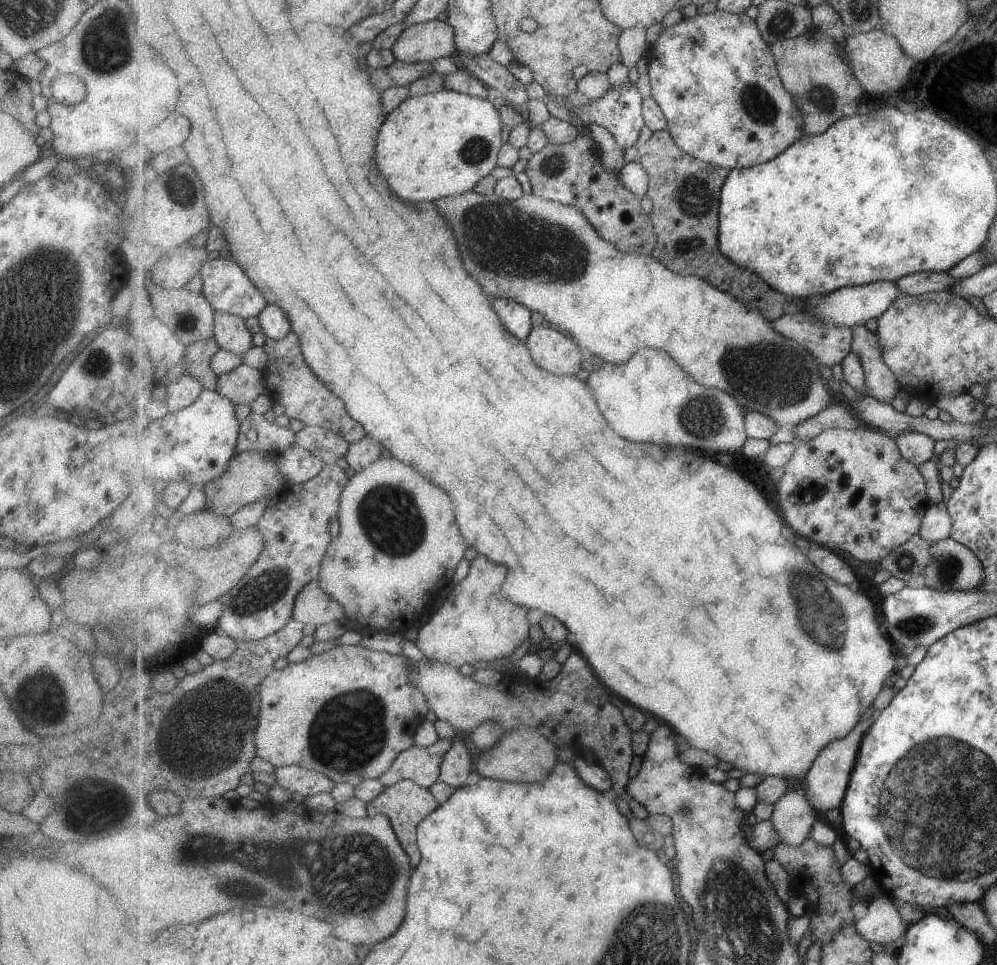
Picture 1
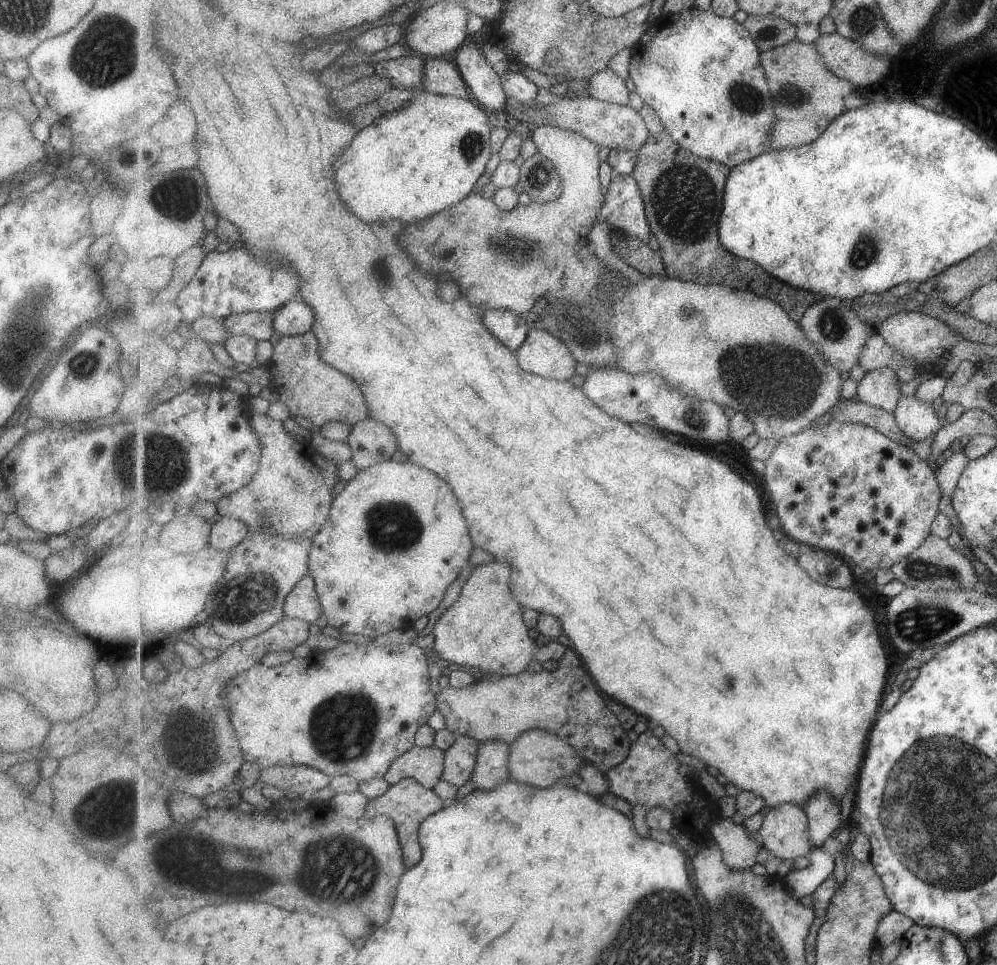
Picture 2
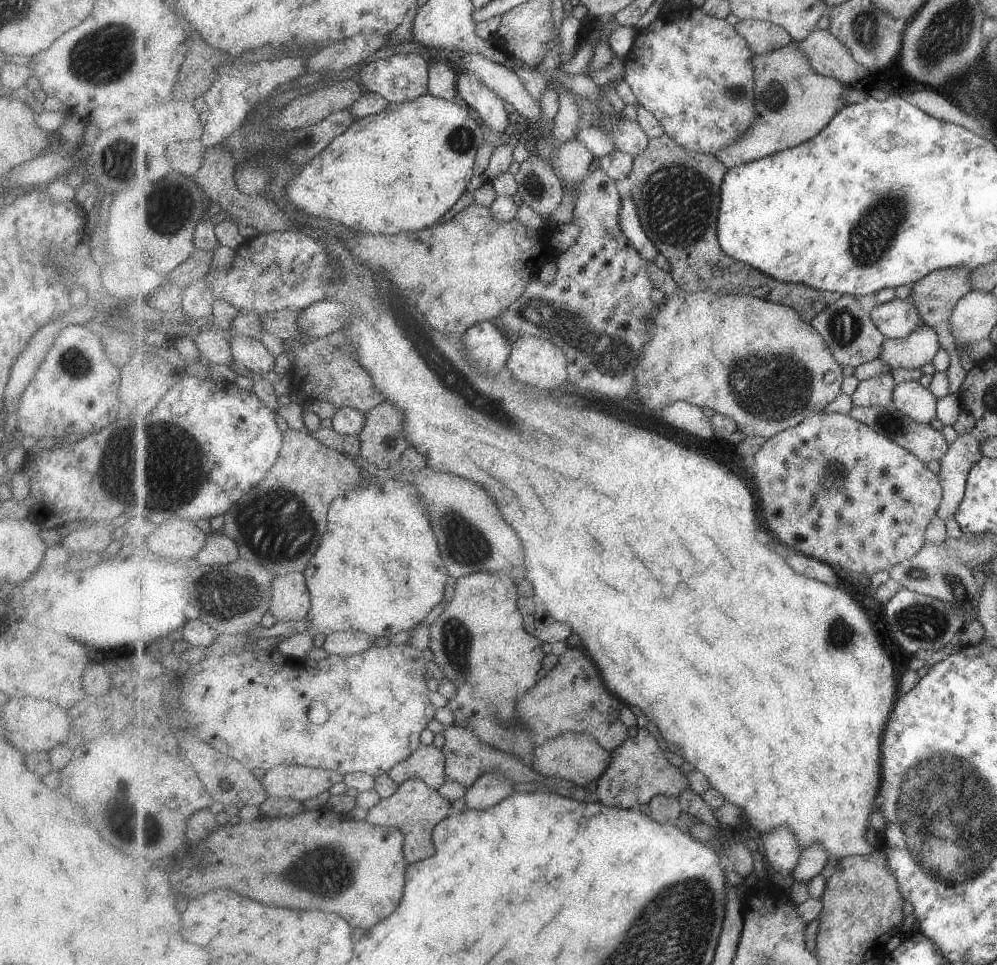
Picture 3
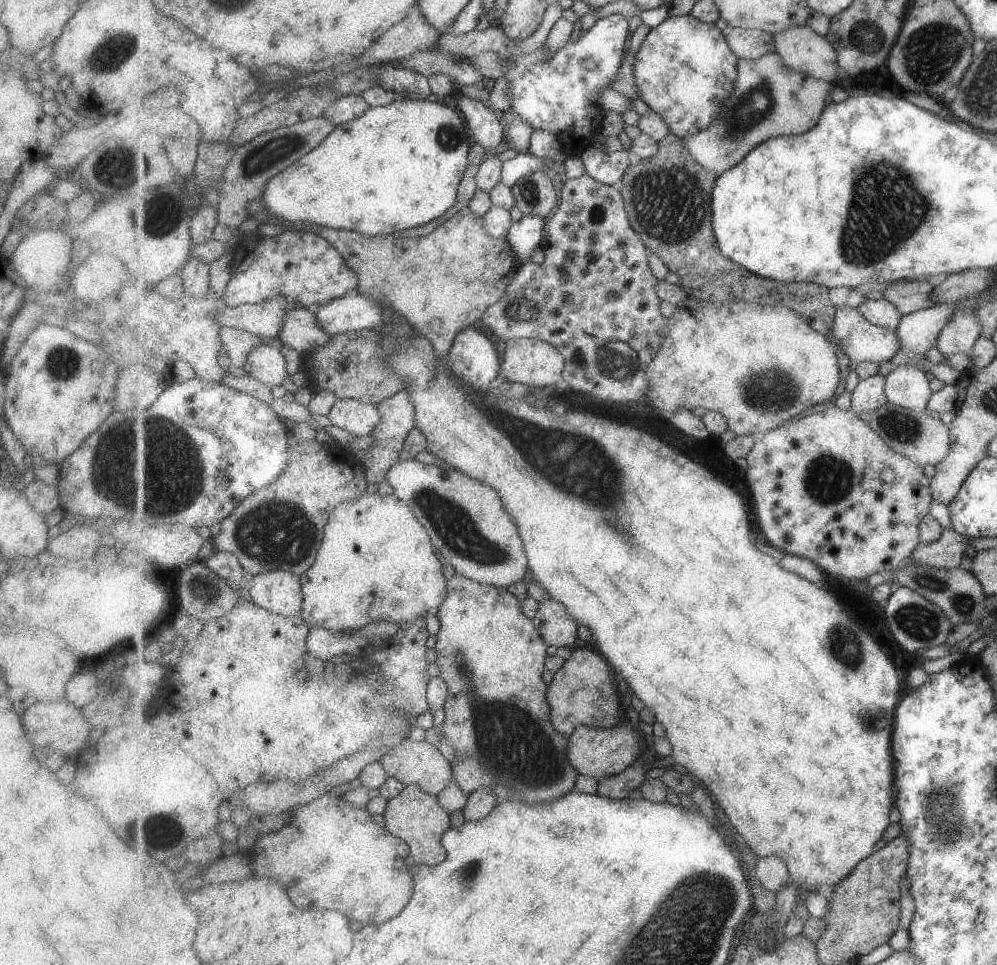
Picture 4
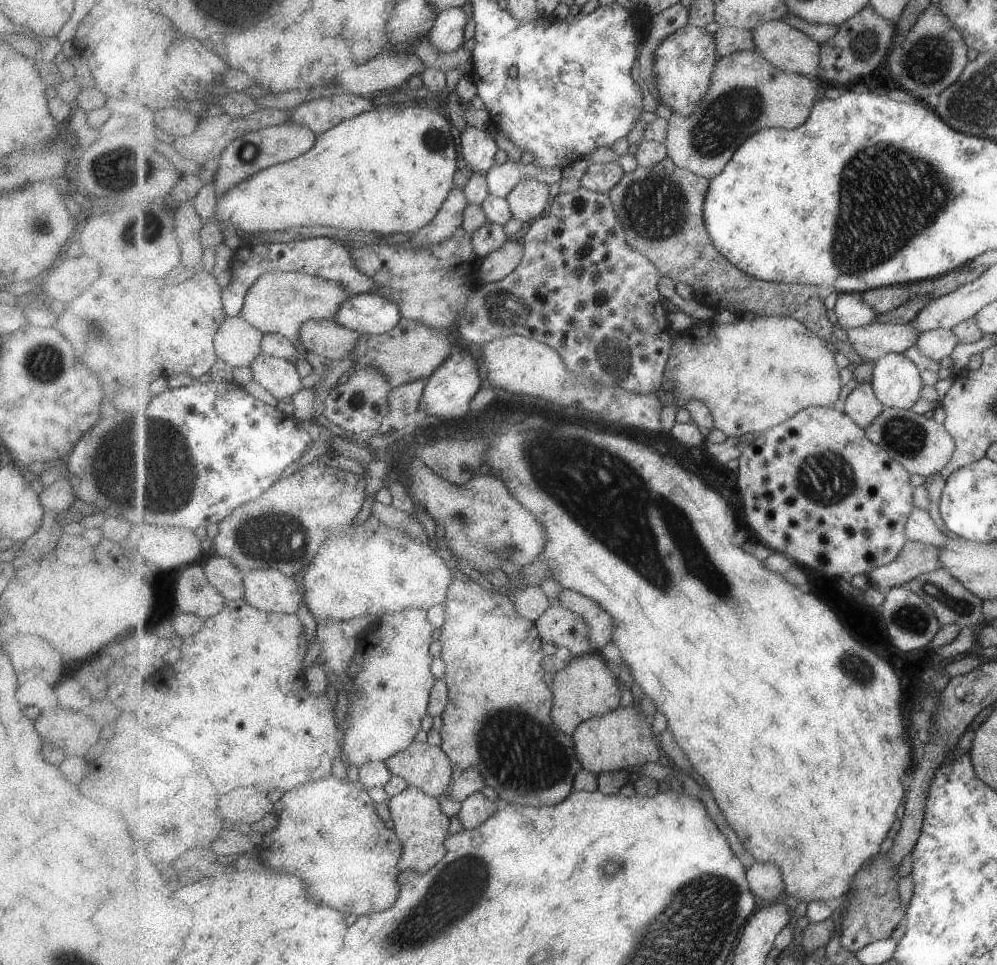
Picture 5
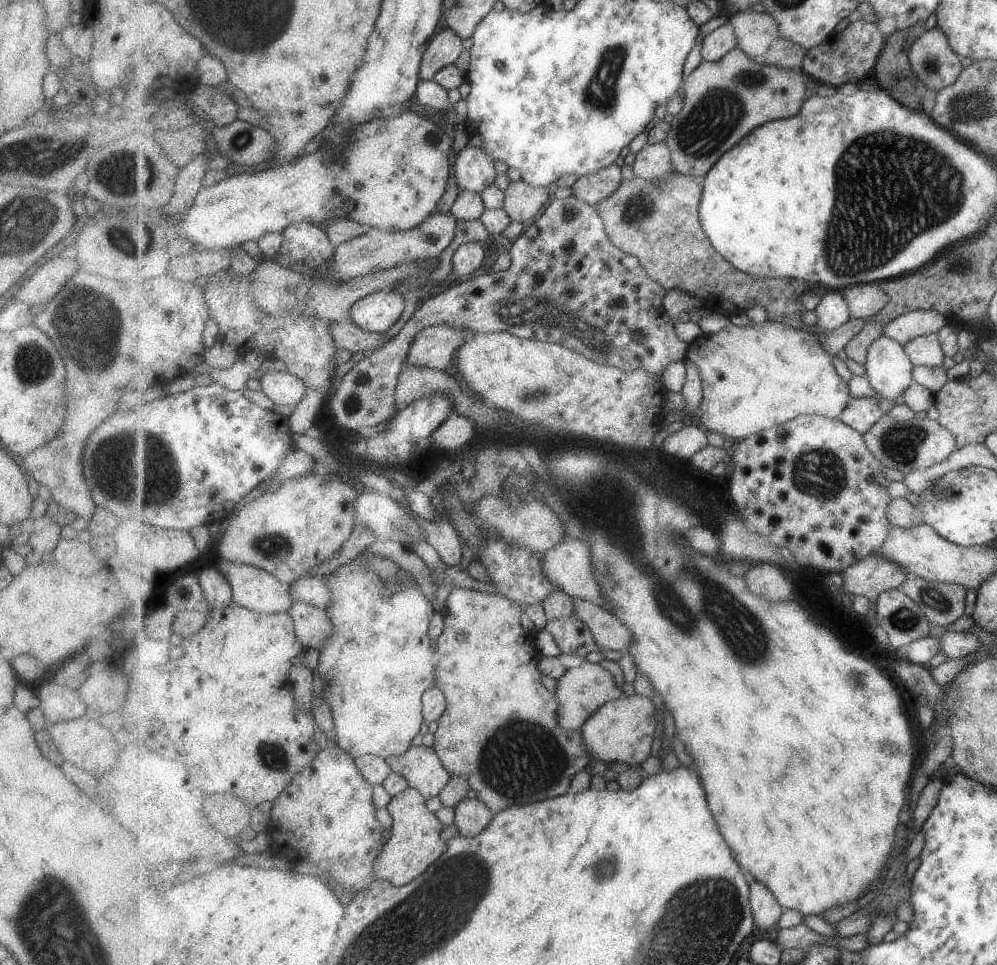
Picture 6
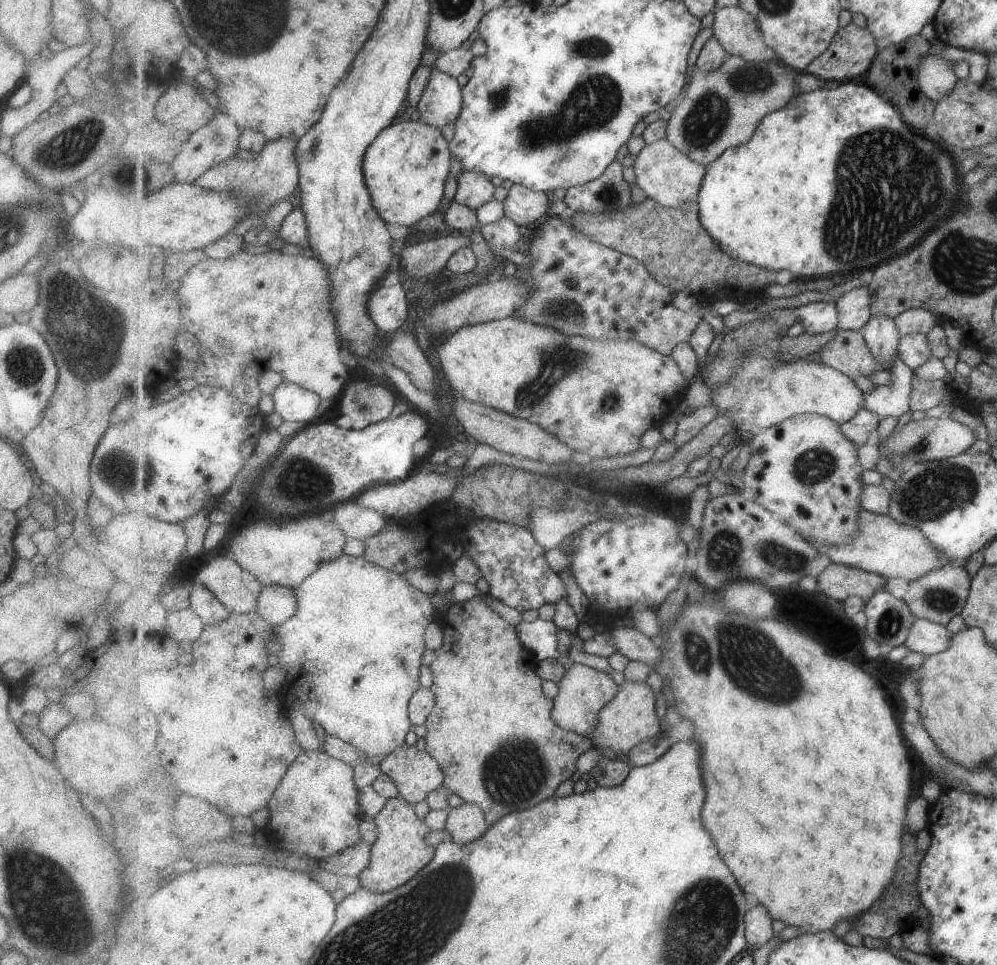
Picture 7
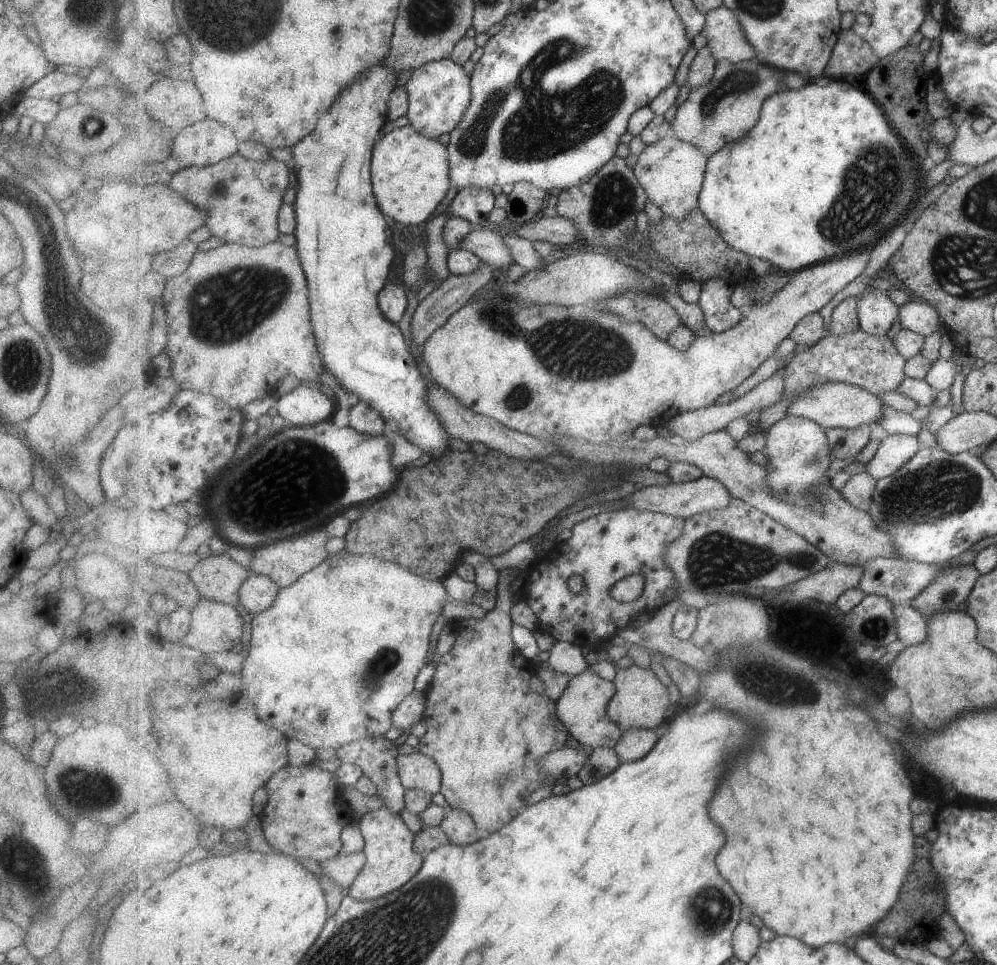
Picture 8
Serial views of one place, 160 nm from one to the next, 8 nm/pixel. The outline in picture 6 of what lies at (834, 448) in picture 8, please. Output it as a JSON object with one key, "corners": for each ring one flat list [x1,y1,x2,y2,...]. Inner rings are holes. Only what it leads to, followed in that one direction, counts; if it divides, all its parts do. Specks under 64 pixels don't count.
{"corners":[[853,397,838,419,864,435,882,419,883,415,876,398]]}

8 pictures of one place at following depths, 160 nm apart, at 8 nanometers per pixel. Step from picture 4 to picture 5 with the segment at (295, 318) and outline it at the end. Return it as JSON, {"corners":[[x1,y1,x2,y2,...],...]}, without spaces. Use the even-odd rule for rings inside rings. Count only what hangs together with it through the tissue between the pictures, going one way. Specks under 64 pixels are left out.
{"corners":[[313,319,302,324,299,342,307,352,333,361,350,353,361,335,333,319]]}

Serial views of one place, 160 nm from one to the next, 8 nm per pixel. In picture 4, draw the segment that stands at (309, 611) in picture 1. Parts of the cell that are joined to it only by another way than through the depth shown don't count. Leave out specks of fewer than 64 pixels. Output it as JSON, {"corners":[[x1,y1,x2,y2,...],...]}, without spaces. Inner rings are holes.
{"corners":[[269,571,250,577,249,594,260,607,286,617,299,615,303,606,301,578,289,571]]}

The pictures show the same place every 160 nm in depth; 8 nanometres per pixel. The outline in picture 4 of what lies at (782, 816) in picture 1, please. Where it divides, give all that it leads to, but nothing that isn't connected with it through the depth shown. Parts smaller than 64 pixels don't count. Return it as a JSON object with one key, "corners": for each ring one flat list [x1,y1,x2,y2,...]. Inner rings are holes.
{"corners":[[777,853,757,860,752,876,764,889,776,895,791,877,788,862]]}

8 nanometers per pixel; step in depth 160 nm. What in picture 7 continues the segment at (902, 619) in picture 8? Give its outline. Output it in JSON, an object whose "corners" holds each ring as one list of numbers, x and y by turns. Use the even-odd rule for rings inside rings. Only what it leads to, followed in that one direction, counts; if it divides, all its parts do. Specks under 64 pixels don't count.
{"corners":[[917,619,910,630,905,644,915,652,936,655,943,652,950,644,952,634,946,626,927,619]]}

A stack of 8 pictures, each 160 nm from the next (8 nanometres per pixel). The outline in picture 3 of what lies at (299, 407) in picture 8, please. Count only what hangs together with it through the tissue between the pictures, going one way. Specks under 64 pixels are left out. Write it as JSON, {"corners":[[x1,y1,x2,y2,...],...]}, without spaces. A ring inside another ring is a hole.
{"corners":[[239,334,232,342,234,352,234,364,236,367,243,366,252,372,255,377,272,377,273,366,277,351,265,348,265,344,255,339,255,336]]}

